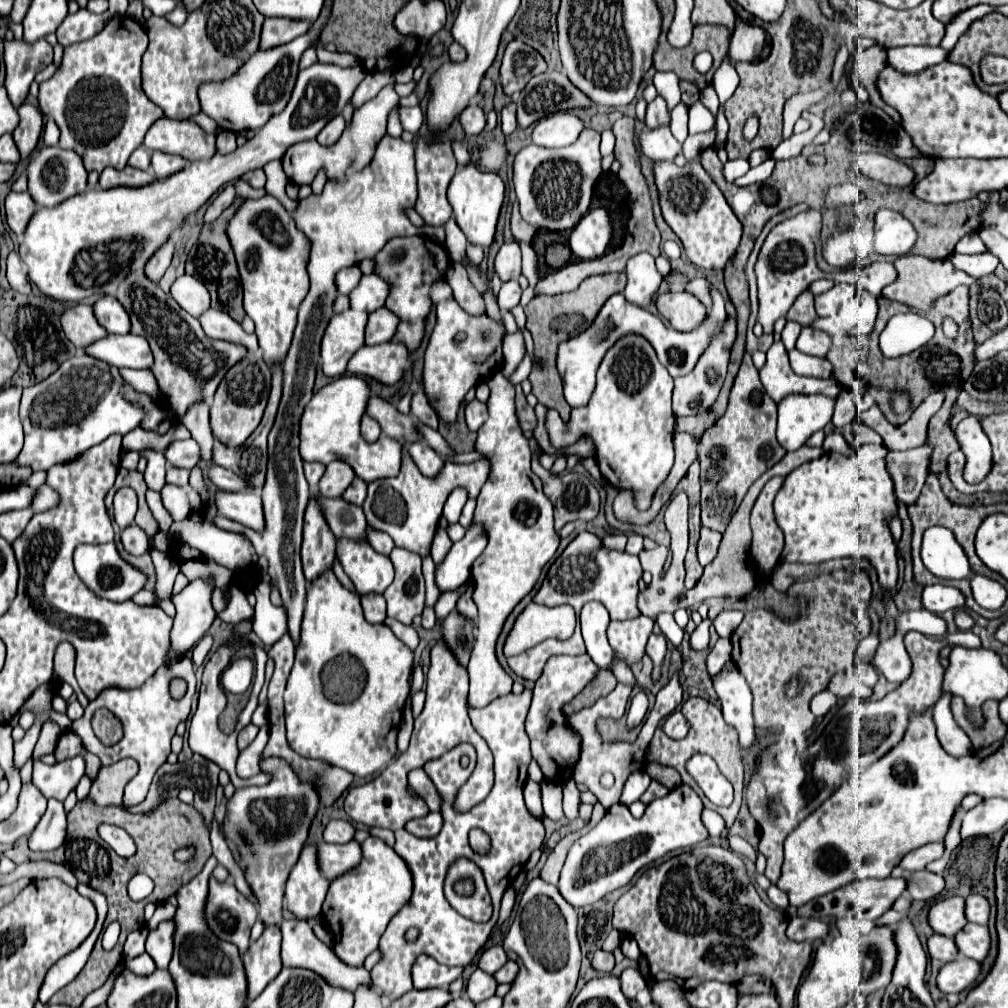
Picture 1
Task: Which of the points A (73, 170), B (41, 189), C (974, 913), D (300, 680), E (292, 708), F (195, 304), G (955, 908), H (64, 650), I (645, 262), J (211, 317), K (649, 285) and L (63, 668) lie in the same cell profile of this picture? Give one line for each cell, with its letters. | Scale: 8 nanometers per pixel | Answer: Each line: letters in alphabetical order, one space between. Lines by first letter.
A B
C
D E
F
G
H L
I K
J

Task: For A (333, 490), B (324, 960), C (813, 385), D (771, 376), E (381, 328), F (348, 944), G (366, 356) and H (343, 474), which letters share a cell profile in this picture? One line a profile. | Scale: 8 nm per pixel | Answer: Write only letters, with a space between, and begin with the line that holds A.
A H
B
C D
E
F
G

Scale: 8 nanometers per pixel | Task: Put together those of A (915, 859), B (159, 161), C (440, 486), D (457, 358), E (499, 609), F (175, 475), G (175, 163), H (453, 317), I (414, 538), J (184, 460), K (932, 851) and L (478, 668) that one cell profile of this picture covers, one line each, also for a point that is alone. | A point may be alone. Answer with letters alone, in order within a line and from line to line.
A K
B G
C I
D H
E L
F
J

